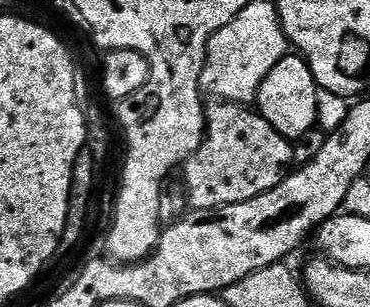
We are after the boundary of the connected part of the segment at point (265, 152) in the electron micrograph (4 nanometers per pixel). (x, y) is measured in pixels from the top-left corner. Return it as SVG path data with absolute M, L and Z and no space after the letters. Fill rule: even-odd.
M213 101L205 113L205 140L183 165L189 201L197 213L251 201L275 189L294 166L294 144L284 139L256 110L239 103Z

